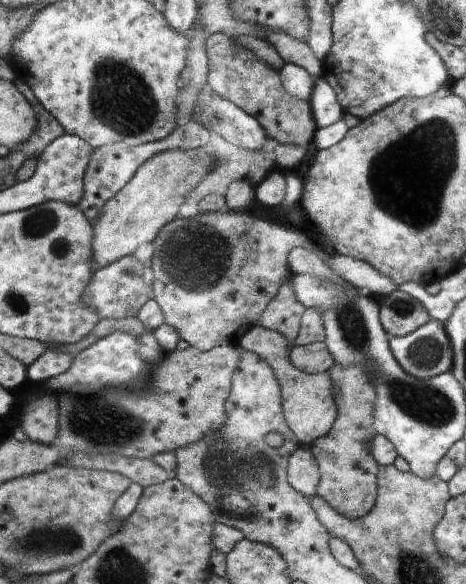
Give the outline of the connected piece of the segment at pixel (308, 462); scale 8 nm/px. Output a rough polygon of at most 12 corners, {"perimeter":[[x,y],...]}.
{"perimeter":[[309,446],[290,456],[289,481],[307,498],[319,496],[320,470]]}

